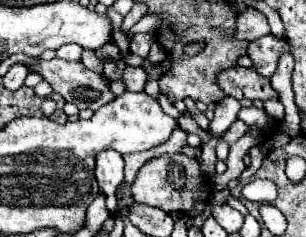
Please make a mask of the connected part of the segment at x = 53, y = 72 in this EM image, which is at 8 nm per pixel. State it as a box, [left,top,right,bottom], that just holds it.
[26,59,114,111]

